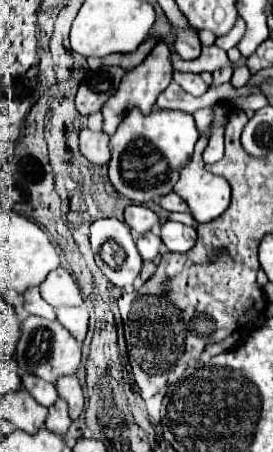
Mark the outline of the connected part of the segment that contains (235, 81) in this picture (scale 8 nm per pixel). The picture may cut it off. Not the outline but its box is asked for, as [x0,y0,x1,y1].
[231,60,252,88]

